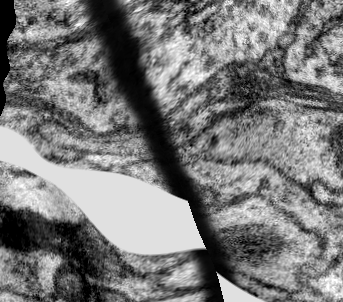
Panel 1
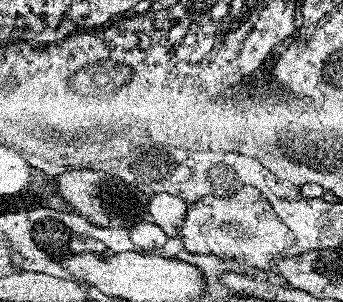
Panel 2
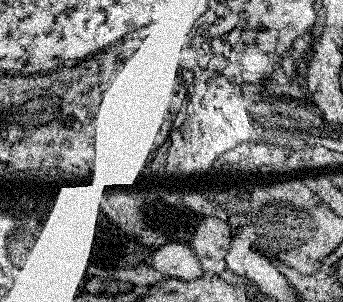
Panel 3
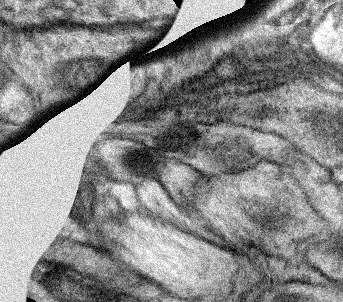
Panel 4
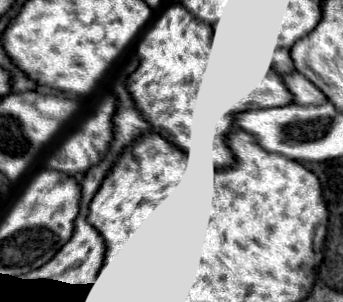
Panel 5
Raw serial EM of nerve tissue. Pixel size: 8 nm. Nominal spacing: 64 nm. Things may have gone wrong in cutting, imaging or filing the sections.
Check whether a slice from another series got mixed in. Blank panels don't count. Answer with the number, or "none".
5

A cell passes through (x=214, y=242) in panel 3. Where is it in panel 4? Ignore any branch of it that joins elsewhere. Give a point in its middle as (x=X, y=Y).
(x=176, y=175)

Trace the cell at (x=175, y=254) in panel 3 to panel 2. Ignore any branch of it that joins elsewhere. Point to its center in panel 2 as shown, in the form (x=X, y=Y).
(x=146, y=235)

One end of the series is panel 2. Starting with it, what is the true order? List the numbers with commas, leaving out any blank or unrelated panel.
2, 4, 1, 3

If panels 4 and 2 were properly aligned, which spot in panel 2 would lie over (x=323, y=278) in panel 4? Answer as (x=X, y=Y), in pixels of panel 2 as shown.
(x=310, y=298)

